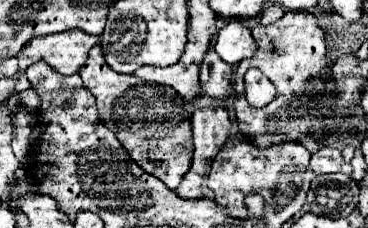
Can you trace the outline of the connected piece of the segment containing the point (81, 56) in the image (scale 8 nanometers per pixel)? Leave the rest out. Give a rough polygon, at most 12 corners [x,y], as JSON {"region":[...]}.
{"region":[[78,29],[36,37],[20,51],[20,69],[44,59],[72,75],[100,45]]}

